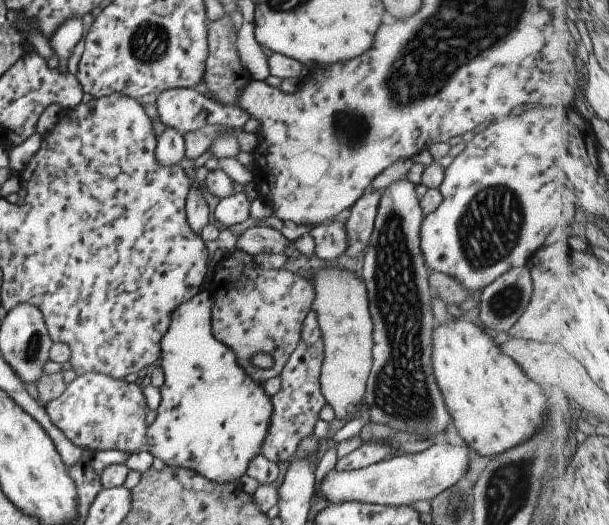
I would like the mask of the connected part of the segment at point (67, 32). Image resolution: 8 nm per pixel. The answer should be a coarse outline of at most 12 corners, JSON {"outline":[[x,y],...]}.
{"outline":[[82,18],[64,20],[49,40],[66,75],[68,58],[82,37]]}

